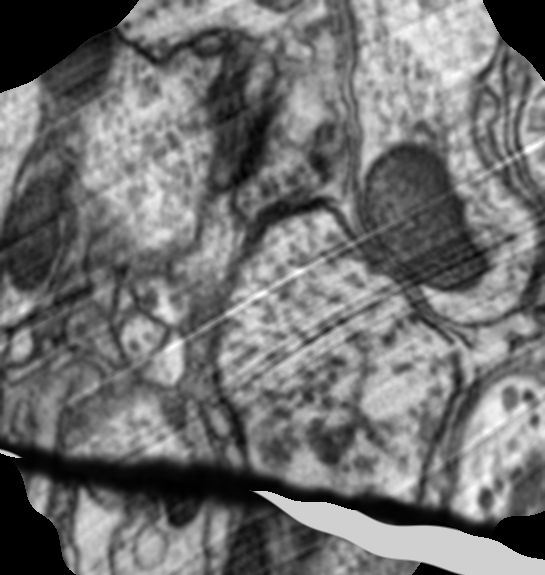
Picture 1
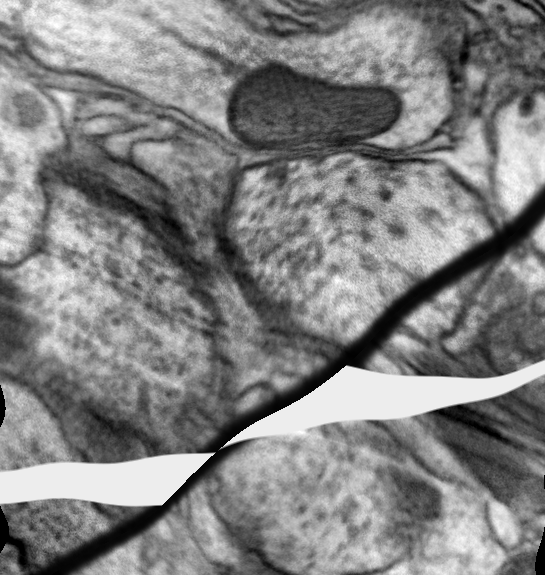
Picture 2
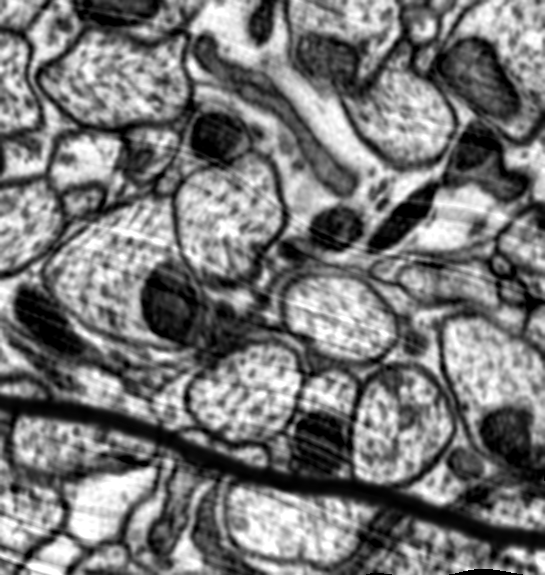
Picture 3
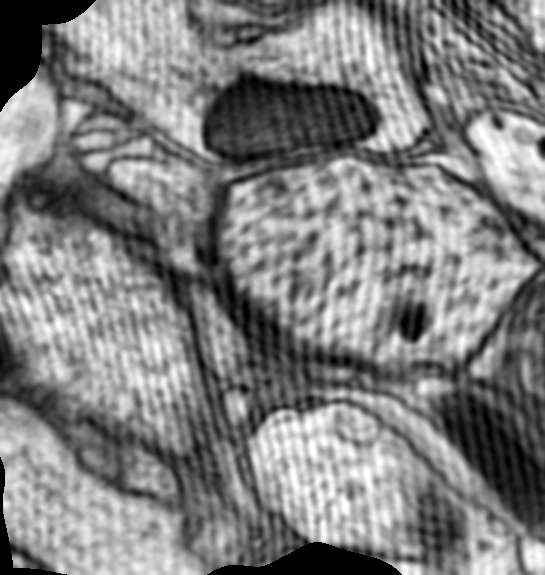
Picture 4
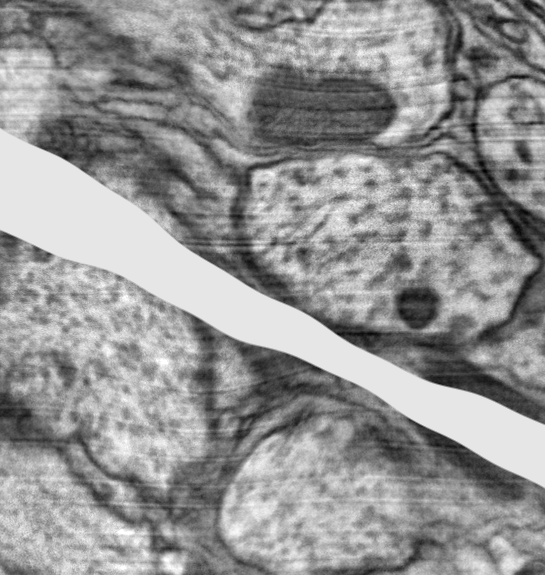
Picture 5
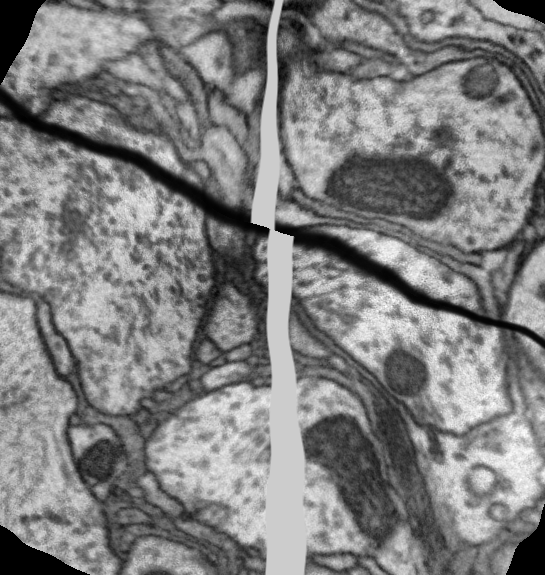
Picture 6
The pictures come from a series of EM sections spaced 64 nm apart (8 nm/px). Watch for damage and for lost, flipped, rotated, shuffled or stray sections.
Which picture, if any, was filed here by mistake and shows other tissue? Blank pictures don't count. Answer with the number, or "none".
3

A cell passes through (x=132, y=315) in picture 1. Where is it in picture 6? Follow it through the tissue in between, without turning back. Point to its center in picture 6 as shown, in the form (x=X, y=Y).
(x=206, y=352)

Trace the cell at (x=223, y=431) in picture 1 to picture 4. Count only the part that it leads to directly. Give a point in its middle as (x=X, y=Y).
(x=329, y=372)

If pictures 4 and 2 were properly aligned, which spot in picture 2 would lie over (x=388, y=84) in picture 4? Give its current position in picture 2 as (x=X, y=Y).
(x=425, y=71)

